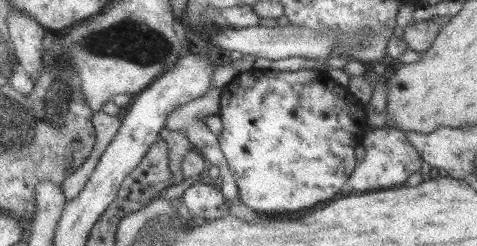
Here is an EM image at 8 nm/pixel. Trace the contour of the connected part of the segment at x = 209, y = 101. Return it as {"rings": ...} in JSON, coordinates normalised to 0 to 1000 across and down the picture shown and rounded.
{"rings":[[[440,354],[432,378],[417,398],[390,411],[390,419],[377,427],[377,435],[365,435],[361,451],[352,451],[352,459],[346,463],[344,520],[356,533],[382,537],[382,545],[390,553],[396,593],[411,602],[434,663],[449,663],[449,671],[461,687],[459,720],[465,740],[457,756],[457,772],[474,817],[482,817],[491,805],[499,805],[499,768],[491,744],[491,724],[486,724],[482,699],[478,699],[478,675],[474,675],[474,650],[461,614],[453,549],[442,541],[430,504],[430,484],[436,467],[459,467],[461,374],[463,358]]]}

